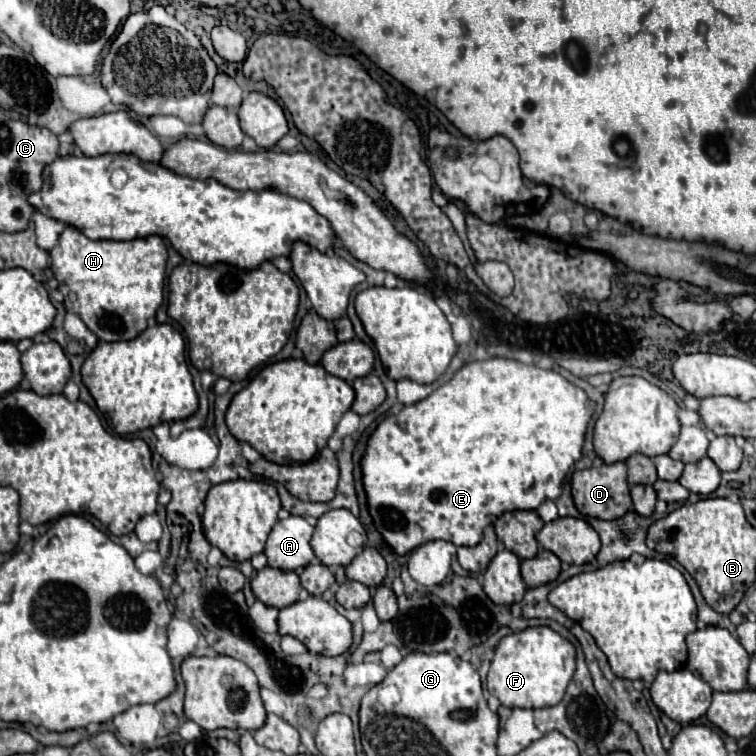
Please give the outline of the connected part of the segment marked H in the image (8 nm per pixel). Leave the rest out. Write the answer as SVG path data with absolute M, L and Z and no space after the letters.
M68 226L50 250L50 270L58 280L58 290L64 294L66 310L78 314L98 340L132 340L146 330L148 320L162 304L164 250L160 236L134 238L130 242L90 240L80 230Z

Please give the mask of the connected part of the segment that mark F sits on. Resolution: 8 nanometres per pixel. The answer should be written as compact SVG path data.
M548 626L526 628L522 632L512 632L498 642L486 676L486 688L500 700L502 706L546 708L562 700L566 686L574 676L574 668L576 650L566 638L562 638Z

